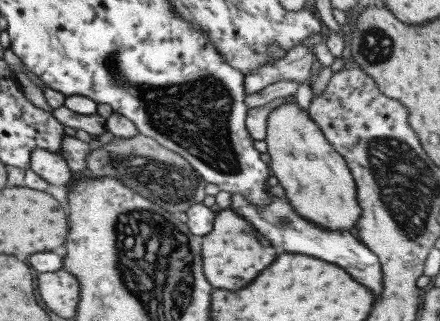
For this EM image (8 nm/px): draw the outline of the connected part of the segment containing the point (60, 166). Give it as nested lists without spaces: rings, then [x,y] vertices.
[[[39,148],[33,152],[32,167],[41,177],[55,185],[70,187],[73,179],[73,169],[66,157],[61,153],[55,153],[45,148]]]

